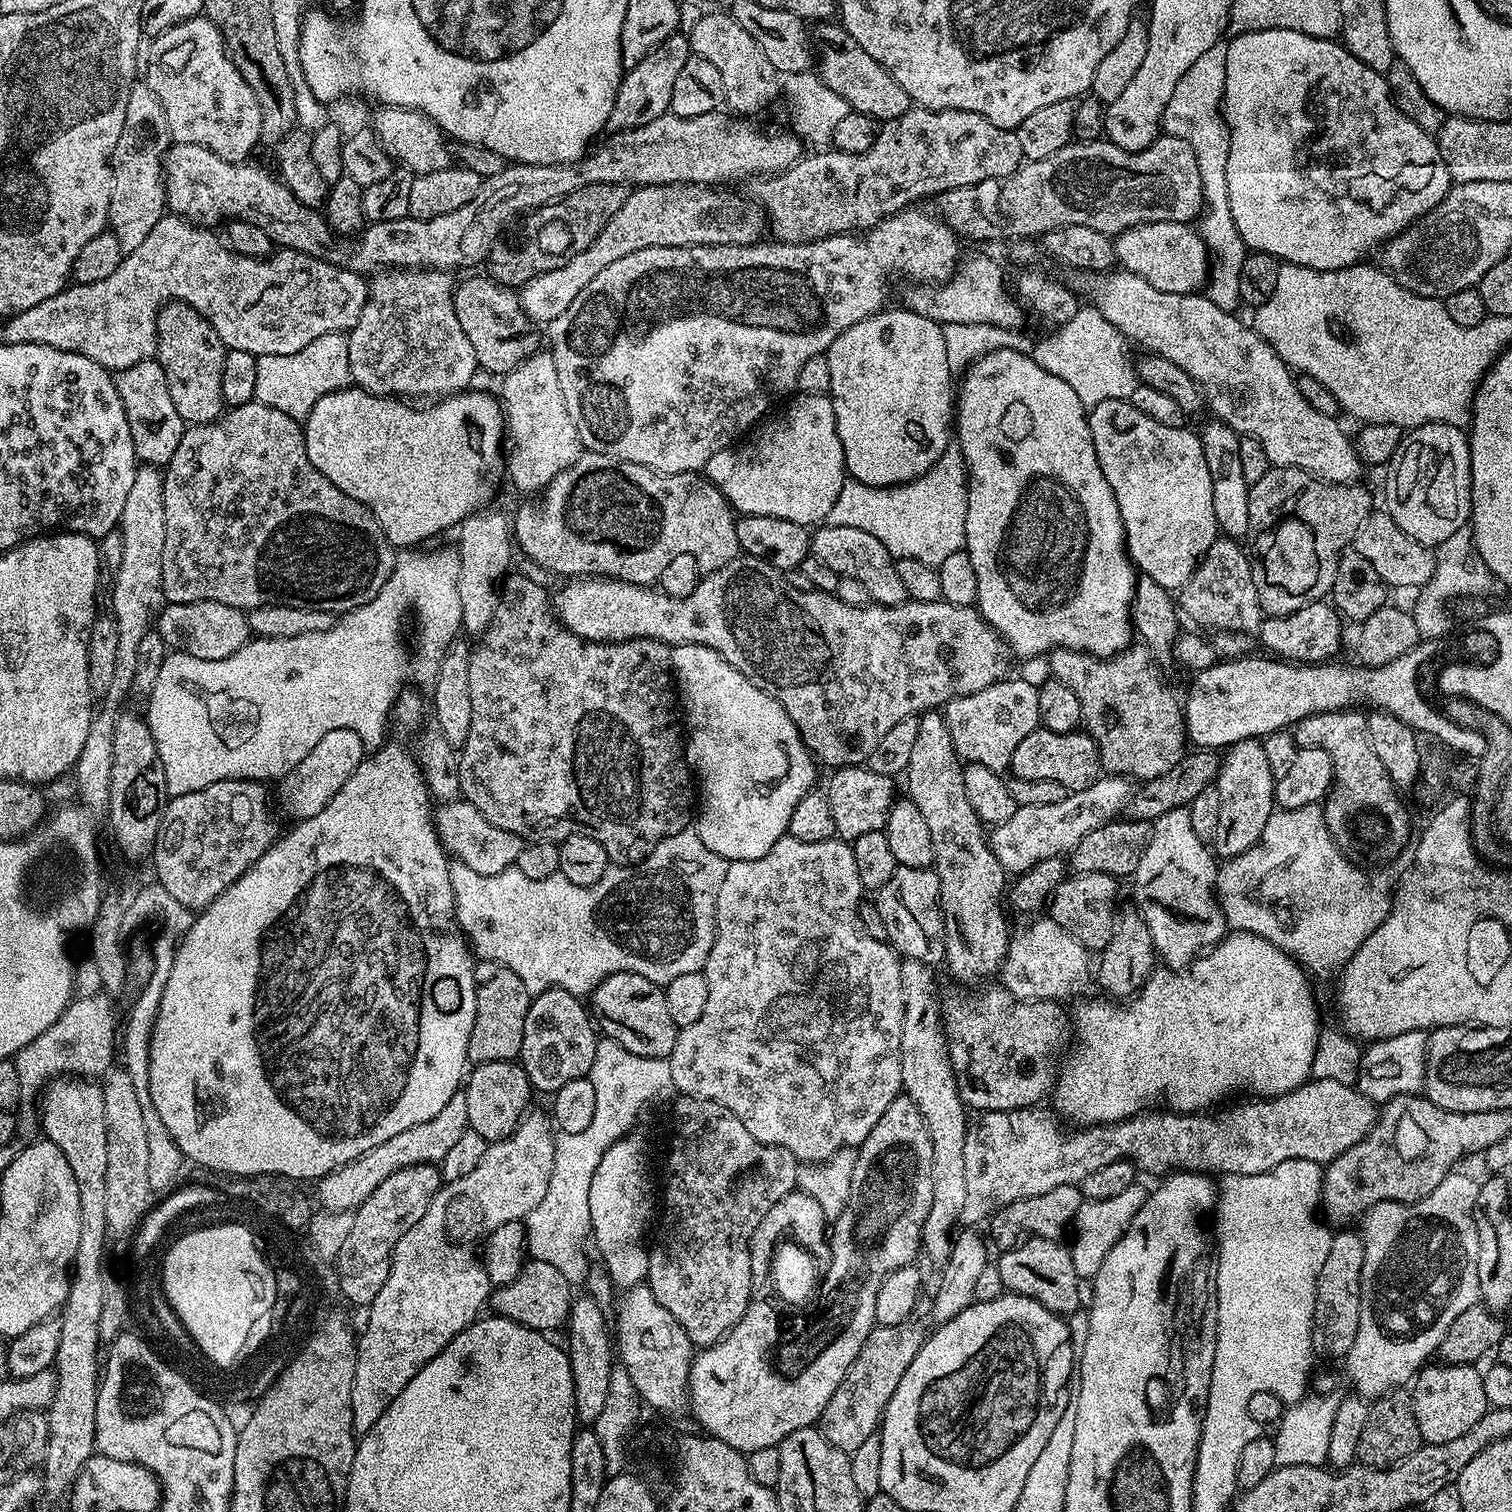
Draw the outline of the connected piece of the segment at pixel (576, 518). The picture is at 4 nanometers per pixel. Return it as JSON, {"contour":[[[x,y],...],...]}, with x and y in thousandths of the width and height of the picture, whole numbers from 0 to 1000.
{"contour":[[[384,298],[384,302],[369,316],[366,316],[362,320],[359,325],[356,326],[355,333],[347,333],[340,341],[340,360],[342,363],[344,362],[355,373],[357,376],[360,376],[362,378],[366,378],[370,382],[388,382],[390,381],[398,381],[406,384],[413,384],[417,386],[424,388],[431,388],[435,386],[440,377],[443,369],[448,365],[456,365],[463,375],[464,379],[468,380],[480,374],[483,370],[487,370],[490,367],[489,359],[488,358],[488,351],[487,350],[487,342],[485,341],[485,337],[481,331],[470,320],[463,312],[452,312],[451,313],[440,313],[433,312],[431,310],[424,307],[417,307],[413,304],[407,304],[401,300],[395,299]]]}

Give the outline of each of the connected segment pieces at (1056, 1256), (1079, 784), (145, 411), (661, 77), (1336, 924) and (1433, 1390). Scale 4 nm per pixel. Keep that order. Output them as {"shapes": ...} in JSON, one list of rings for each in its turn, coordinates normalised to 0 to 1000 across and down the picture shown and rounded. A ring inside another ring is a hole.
{"shapes":[[[[681,817],[661,830],[661,833],[658,834],[658,837],[660,843],[663,843],[663,848],[667,855],[684,858],[684,861],[692,864],[692,866],[704,872],[715,867],[713,851],[716,845],[710,840],[710,832],[706,822]]],[[[689,480],[685,484],[679,485],[679,488],[673,491],[673,495],[671,495],[668,511],[669,513],[679,516],[694,515],[697,517],[702,517],[702,520],[705,520],[707,524],[720,521],[729,513],[726,493],[722,487],[716,483],[697,485]]],[[[102,237],[95,238],[76,247],[75,251],[78,263],[85,274],[86,290],[89,292],[91,305],[95,308],[110,308],[112,303],[115,303],[118,292],[120,292],[123,281],[118,271],[115,271],[112,255],[110,255],[110,247],[107,242]]],[[[448,20],[440,28],[435,28],[422,44],[415,46],[410,52],[409,62],[406,62],[406,73],[403,73],[401,87],[409,87],[414,85],[427,83],[433,78],[441,77],[443,74],[443,62],[446,62],[446,54],[451,47],[451,44],[458,37],[458,31],[455,29],[454,23]]],[[[867,532],[858,536],[843,536],[837,544],[837,549],[835,549],[833,556],[827,560],[827,562],[810,568],[806,572],[803,589],[813,614],[829,616],[837,620],[870,646],[878,646],[880,643],[881,645],[886,644],[889,637],[901,626],[903,620],[909,614],[914,612],[921,601],[921,593],[924,585],[924,575],[913,573],[905,575],[887,562],[876,545],[874,532]]],[[[950,901],[942,903],[937,908],[933,920],[935,938],[942,955],[953,955],[965,951],[978,940],[978,938],[982,937],[985,931],[979,905],[973,902]]]]}

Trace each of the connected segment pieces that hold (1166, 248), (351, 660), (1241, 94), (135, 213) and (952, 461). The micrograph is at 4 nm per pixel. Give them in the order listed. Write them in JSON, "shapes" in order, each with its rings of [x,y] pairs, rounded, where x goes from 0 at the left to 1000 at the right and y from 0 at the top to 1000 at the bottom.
{"shapes":[[[[761,147],[745,151],[737,157],[738,175],[743,179],[758,184],[761,189],[774,194],[793,194],[800,185],[800,167],[788,148]]],[[[301,362],[291,362],[289,365],[275,365],[278,364],[267,364],[263,367],[262,374],[259,376],[258,382],[255,382],[255,385],[253,388],[253,390],[250,390],[250,393],[247,396],[245,396],[245,398],[242,398],[239,401],[237,401],[234,403],[227,405],[223,409],[221,414],[218,414],[218,417],[213,417],[212,418],[203,418],[202,419],[197,419],[197,422],[179,422],[178,423],[174,422],[165,423],[164,425],[160,427],[160,430],[157,430],[155,433],[152,433],[152,435],[144,435],[144,437],[137,437],[136,435],[128,435],[122,431],[112,431],[109,433],[107,438],[107,443],[104,443],[104,448],[102,448],[102,456],[98,460],[97,464],[97,476],[99,480],[99,485],[102,488],[102,491],[104,493],[104,501],[107,501],[107,509],[110,509],[110,522],[112,527],[120,526],[120,525],[126,525],[128,522],[134,522],[138,519],[141,519],[143,516],[171,516],[173,517],[185,517],[185,514],[189,513],[192,509],[194,509],[194,507],[197,507],[197,504],[200,504],[200,501],[202,501],[202,499],[205,499],[205,496],[208,496],[208,493],[210,493],[210,491],[213,491],[213,488],[216,488],[216,485],[218,485],[218,483],[234,483],[234,485],[237,485],[239,488],[241,495],[248,496],[255,491],[255,487],[254,483],[257,481],[257,476],[258,479],[258,474],[260,473],[262,468],[262,463],[266,460],[265,454],[267,452],[267,449],[270,447],[270,434],[267,432],[267,426],[265,424],[265,412],[267,410],[267,407],[272,403],[275,407],[275,437],[278,439],[283,439],[287,440],[292,435],[292,433],[296,429],[299,424],[305,420],[306,418],[306,398],[303,398],[303,377],[304,376],[304,366]]],[[[841,19],[820,21],[809,32],[811,36],[811,54],[808,76],[812,81],[813,89],[813,104],[811,104],[811,123],[813,123],[813,142],[816,142],[816,149],[823,158],[823,165],[837,167],[850,175],[864,176],[866,179],[885,179],[893,177],[903,171],[905,166],[912,165],[917,159],[925,155],[937,146],[940,146],[958,128],[962,120],[954,107],[952,96],[940,83],[935,83],[921,66],[916,48],[906,46],[903,41],[896,38],[888,28],[884,26],[869,25],[858,20]]],[[[97,54],[88,56],[83,70],[82,85],[74,103],[74,125],[71,139],[71,151],[77,155],[83,167],[94,163],[97,155],[99,155],[99,152],[102,152],[103,147],[110,142],[108,103],[114,95],[110,75],[102,60],[99,60]]],[[[628,295],[611,315],[604,317],[603,320],[592,320],[590,323],[576,323],[567,317],[559,317],[557,324],[554,324],[552,335],[549,337],[547,346],[552,348],[565,348],[567,351],[573,351],[573,353],[578,353],[578,356],[581,356],[581,358],[586,361],[591,369],[607,369],[607,372],[621,374],[627,367],[638,362],[640,313],[635,315],[636,304],[634,296]]]]}

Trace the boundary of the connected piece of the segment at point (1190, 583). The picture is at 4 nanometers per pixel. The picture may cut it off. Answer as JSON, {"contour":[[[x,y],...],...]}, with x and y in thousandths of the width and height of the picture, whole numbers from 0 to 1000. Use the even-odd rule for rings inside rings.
{"contour":[[[806,356],[802,359],[790,380],[779,390],[779,402],[790,412],[794,413],[791,413],[794,416],[831,419],[837,408],[833,404],[826,366],[817,360],[819,359],[815,356]]]}

